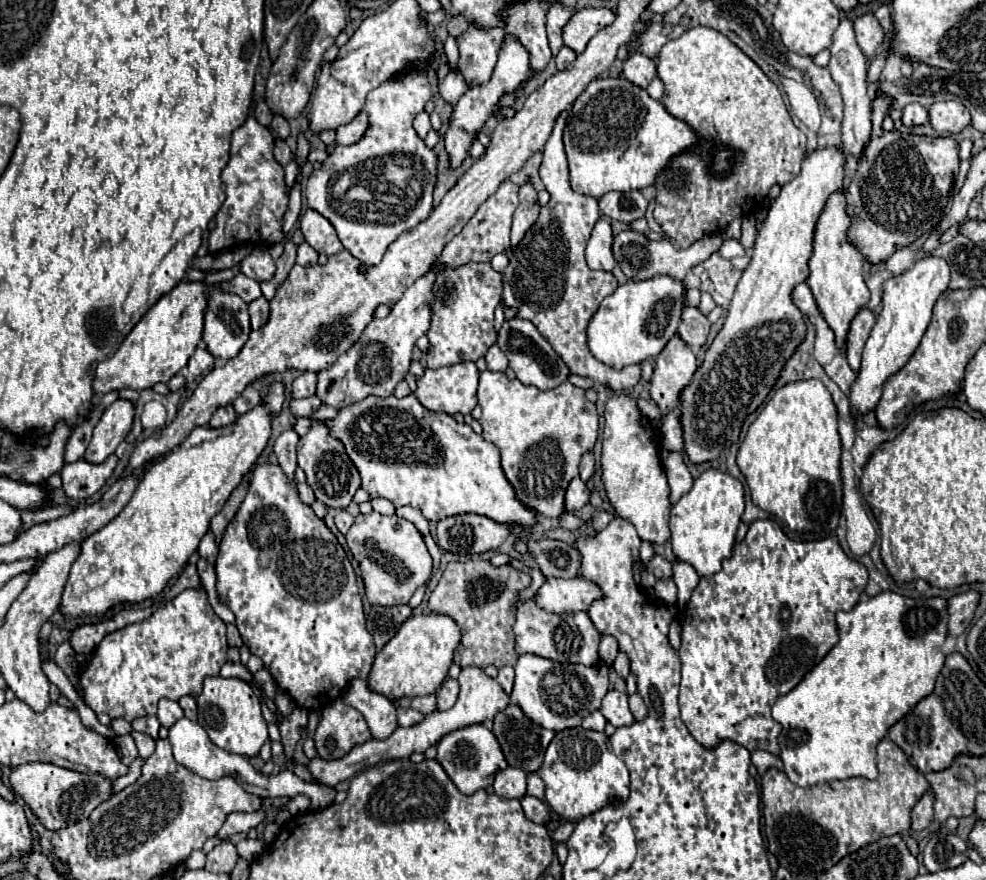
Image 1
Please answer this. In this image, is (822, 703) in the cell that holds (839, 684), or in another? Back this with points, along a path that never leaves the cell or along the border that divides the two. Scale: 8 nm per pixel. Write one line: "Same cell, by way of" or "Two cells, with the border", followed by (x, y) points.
Same cell, by way of (833, 695)

